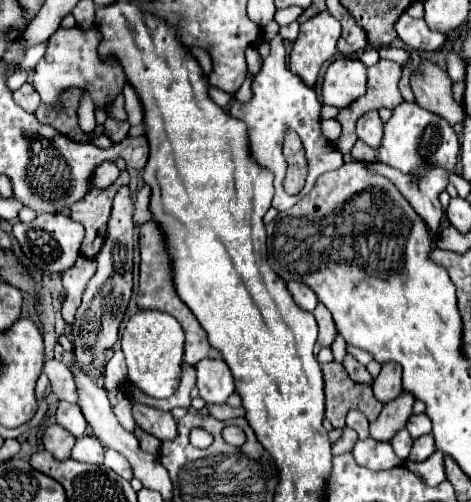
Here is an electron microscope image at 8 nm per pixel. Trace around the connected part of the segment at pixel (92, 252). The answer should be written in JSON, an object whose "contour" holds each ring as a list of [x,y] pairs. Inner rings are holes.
{"contour":[[[123,170],[118,179],[106,189],[93,188],[89,195],[71,207],[71,219],[79,221],[85,225],[87,235],[81,243],[81,253],[83,257],[95,257],[105,243],[105,233],[107,233],[107,221],[111,213],[113,195],[116,195],[119,188],[128,185],[129,173]]]}

